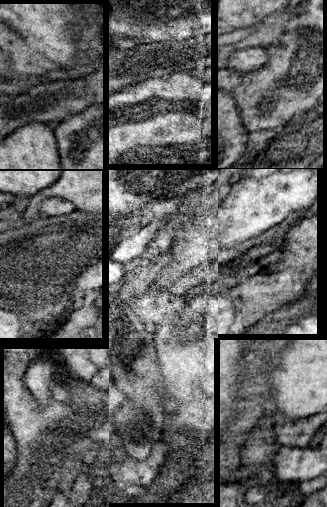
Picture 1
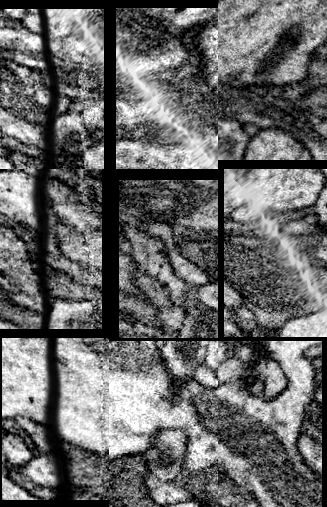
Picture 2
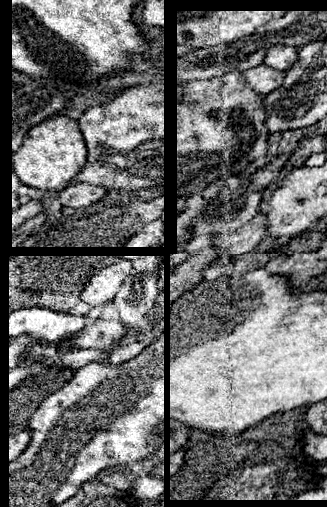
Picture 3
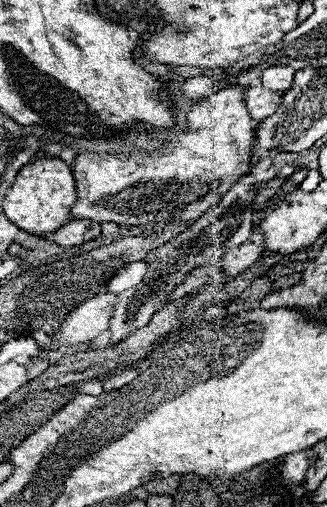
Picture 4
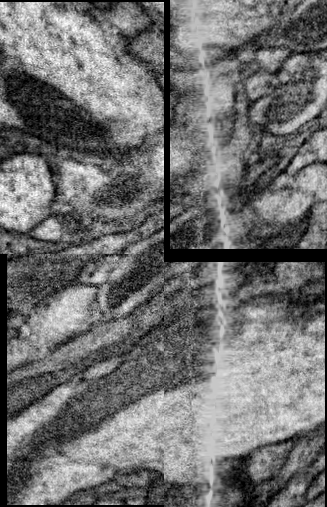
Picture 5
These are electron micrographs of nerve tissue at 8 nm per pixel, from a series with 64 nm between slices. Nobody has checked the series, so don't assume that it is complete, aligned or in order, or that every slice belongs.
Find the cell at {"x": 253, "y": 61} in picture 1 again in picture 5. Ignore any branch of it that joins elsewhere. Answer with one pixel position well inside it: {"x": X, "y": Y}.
{"x": 271, "y": 59}

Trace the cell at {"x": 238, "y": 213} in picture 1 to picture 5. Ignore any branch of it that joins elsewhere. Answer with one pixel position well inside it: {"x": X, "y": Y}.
{"x": 290, "y": 196}

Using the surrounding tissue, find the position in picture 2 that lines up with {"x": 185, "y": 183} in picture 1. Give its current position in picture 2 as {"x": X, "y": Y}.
{"x": 126, "y": 208}

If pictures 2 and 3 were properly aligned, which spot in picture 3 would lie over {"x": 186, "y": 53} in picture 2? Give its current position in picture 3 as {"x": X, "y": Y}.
{"x": 134, "y": 15}

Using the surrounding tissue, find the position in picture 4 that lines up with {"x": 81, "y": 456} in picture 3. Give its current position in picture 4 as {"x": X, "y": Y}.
{"x": 70, "y": 487}

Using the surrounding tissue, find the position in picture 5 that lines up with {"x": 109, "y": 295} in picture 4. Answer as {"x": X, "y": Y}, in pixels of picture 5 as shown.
{"x": 90, "y": 287}

